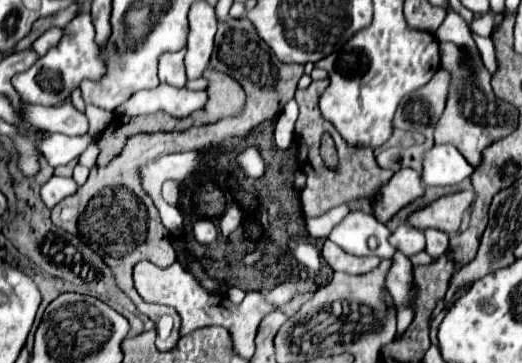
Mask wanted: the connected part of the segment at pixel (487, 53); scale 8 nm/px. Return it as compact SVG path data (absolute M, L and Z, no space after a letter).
M472 33L472 37L479 49L484 65L491 75L497 70L495 48L490 37L481 37Z

